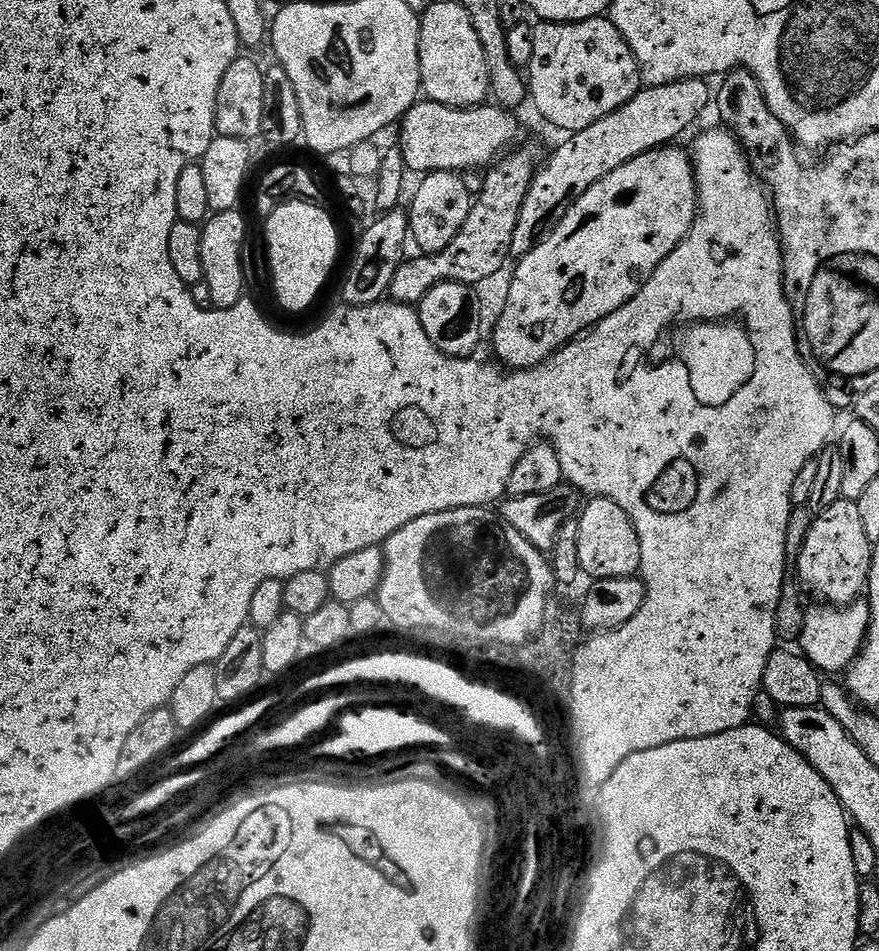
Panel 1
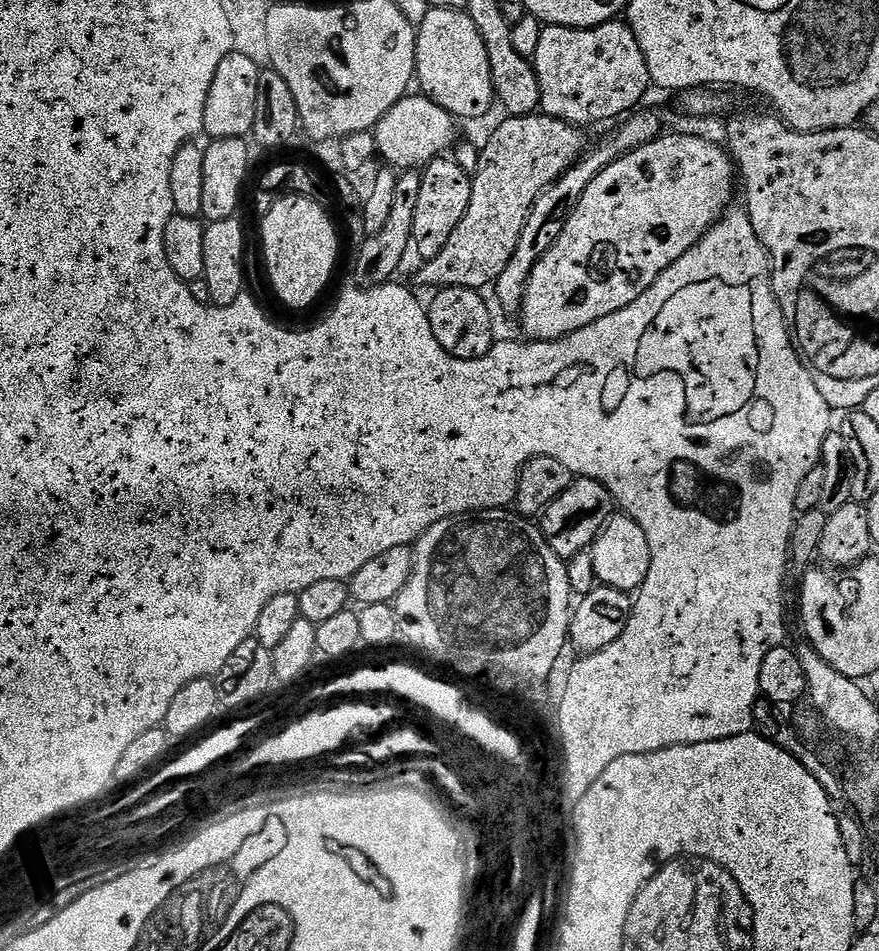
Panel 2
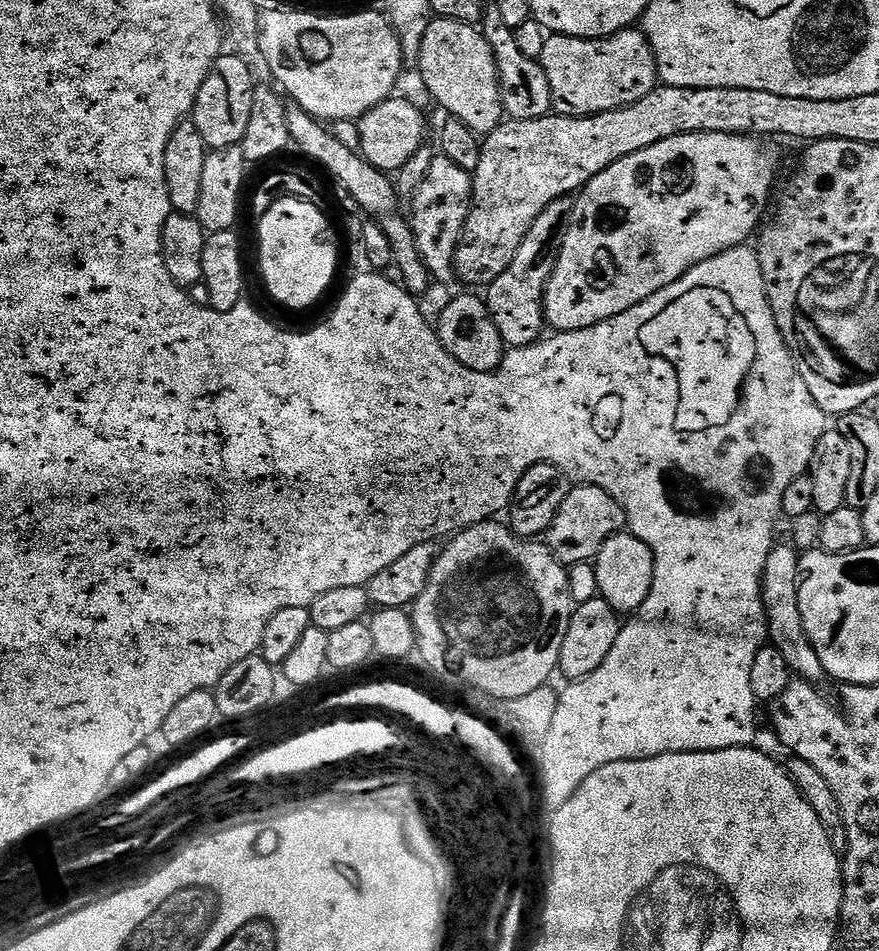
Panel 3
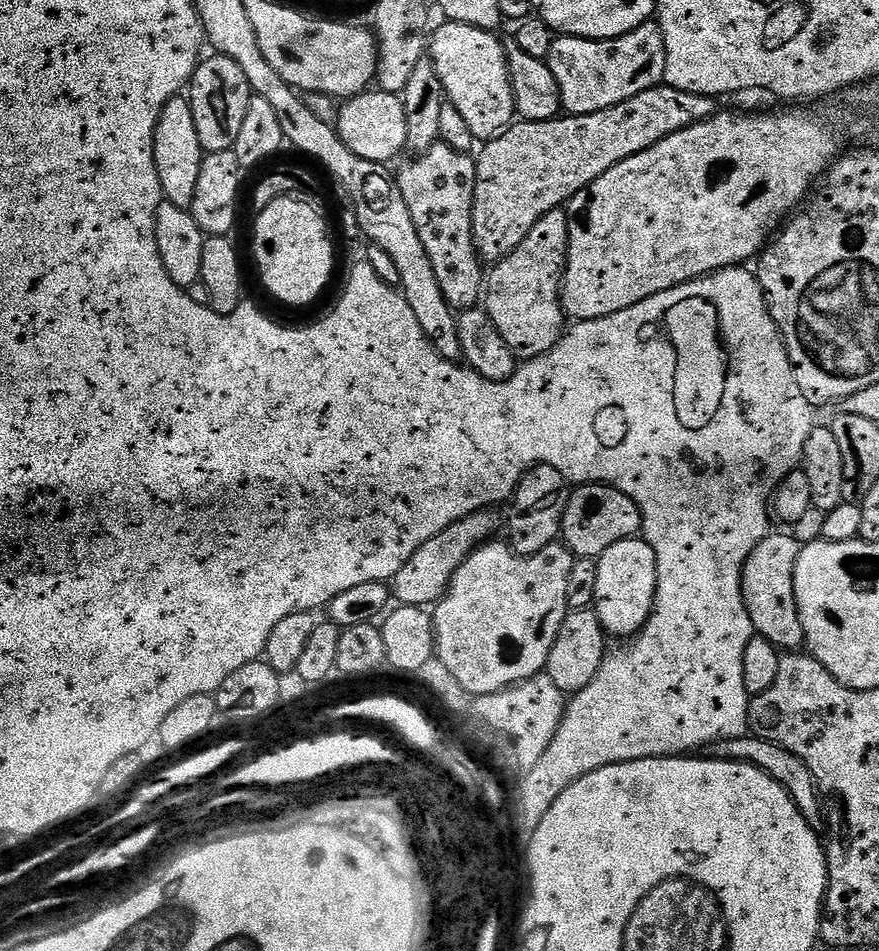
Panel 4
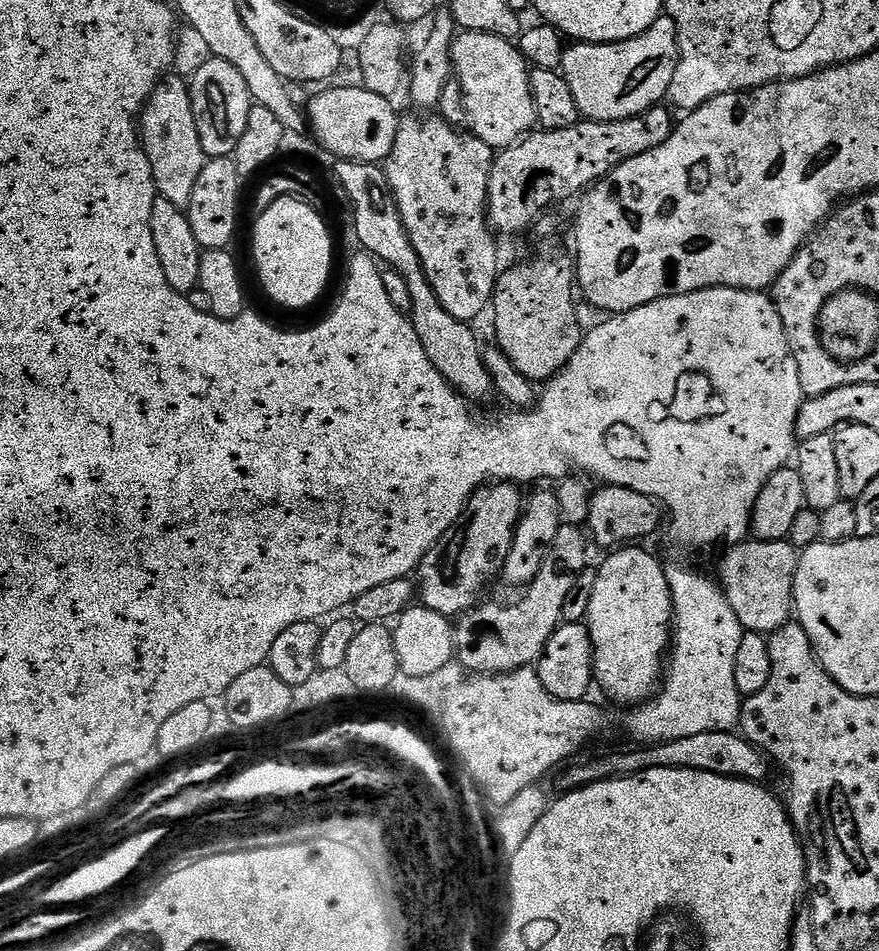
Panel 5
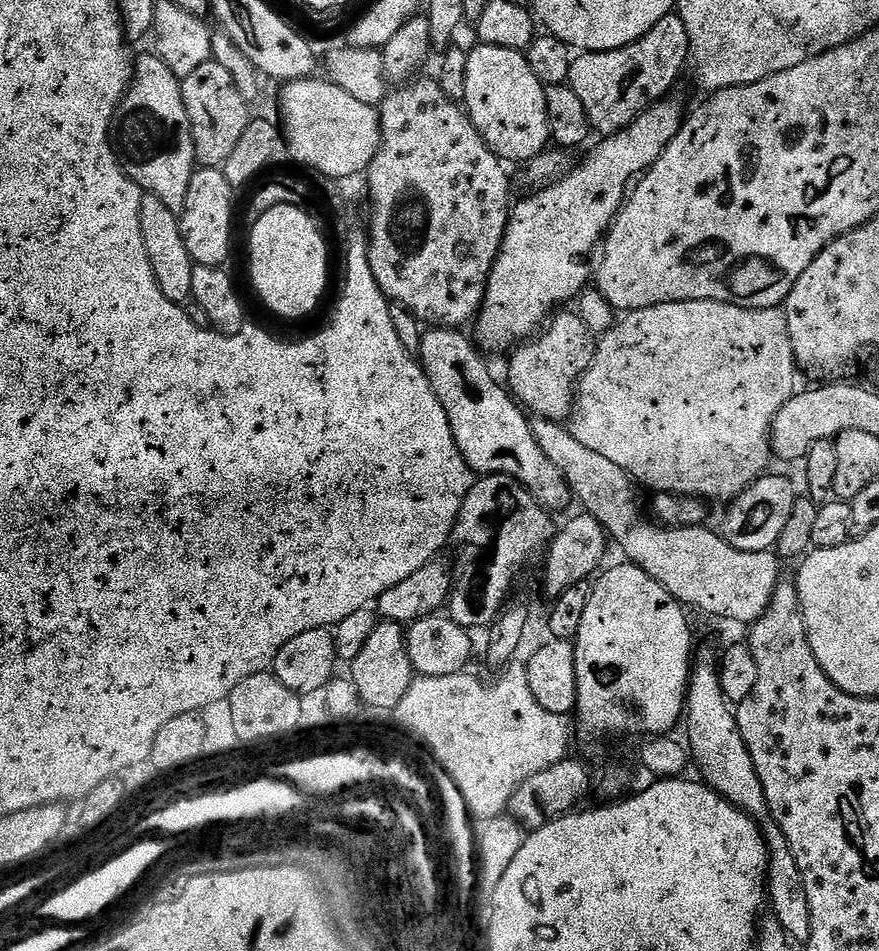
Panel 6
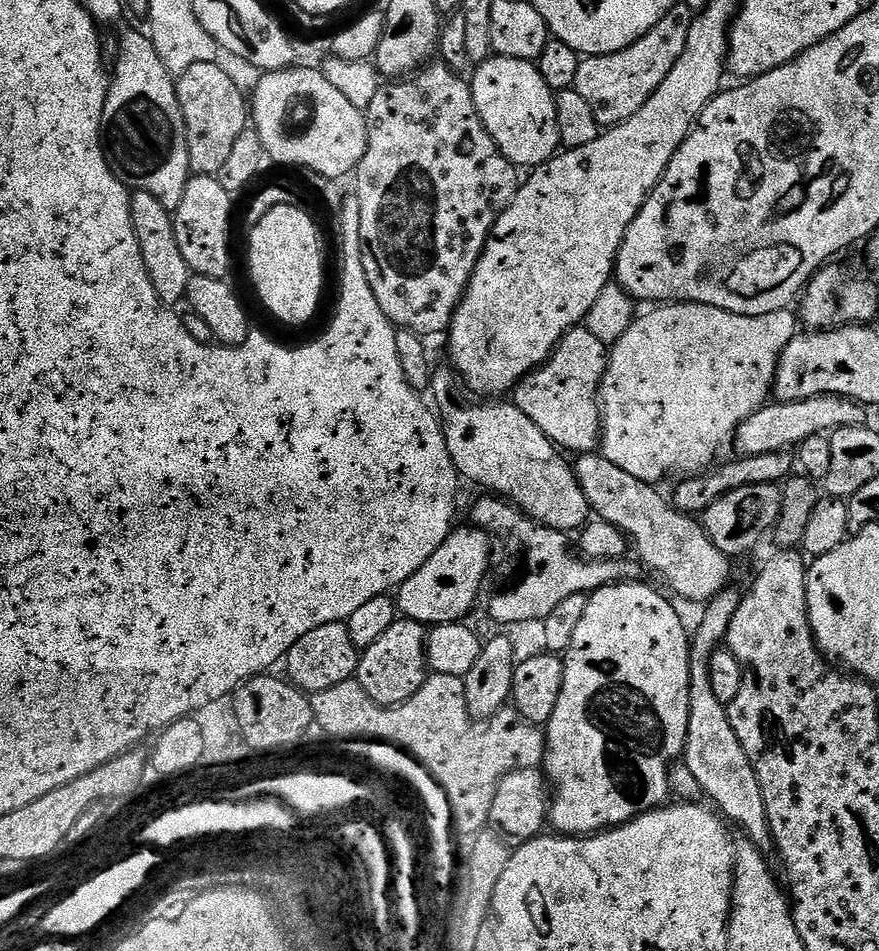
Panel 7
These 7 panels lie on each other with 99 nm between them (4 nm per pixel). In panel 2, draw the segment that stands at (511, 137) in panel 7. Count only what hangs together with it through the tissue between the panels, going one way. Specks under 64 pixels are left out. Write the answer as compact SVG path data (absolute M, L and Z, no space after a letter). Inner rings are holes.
M429 8L416 28L416 74L419 91L446 110L457 121L480 120L496 100L490 78L490 58L478 26L467 11L458 8Z

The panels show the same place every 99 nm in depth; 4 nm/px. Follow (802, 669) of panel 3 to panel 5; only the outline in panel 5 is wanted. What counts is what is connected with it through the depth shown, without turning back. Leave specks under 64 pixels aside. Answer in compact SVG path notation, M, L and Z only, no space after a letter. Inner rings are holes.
M749 538L727 549L720 564L719 583L738 622L745 632L771 634L777 632L794 616L792 587L796 577L797 549L787 540Z

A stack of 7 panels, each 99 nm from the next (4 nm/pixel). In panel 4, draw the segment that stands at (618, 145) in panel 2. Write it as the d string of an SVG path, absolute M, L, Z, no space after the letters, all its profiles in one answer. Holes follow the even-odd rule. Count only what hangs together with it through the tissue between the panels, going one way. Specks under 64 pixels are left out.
M555 208L550 214L538 218L538 222L534 222L534 230L522 238L520 245L510 255L495 261L487 273L483 307L494 326L498 326L498 334L502 334L506 346L510 346L517 361L533 360L552 351L566 331L564 308L560 305L560 285L564 282L564 268L568 264L569 238L568 213L564 208Z

